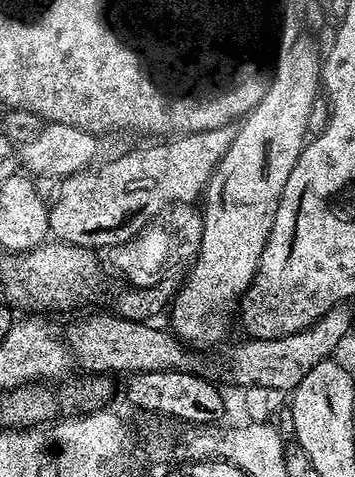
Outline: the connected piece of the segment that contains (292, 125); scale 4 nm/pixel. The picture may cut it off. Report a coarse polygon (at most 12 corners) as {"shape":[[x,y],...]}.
{"shape":[[301,90],[242,117],[201,200],[200,250],[169,305],[224,343],[309,139]]}

